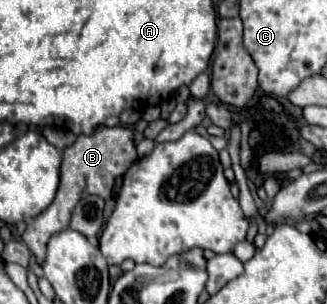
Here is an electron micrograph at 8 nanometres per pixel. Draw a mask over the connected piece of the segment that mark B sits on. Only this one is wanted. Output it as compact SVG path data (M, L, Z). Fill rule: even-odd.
M98 125L92 135L80 135L74 141L74 145L64 149L62 167L60 167L60 187L58 187L56 199L44 213L40 213L40 217L34 219L34 223L28 225L28 229L22 235L22 241L38 257L38 263L44 261L48 239L54 233L60 233L68 227L70 213L72 213L76 201L80 201L80 197L86 197L92 193L100 195L102 199L108 199L112 193L112 187L114 187L114 179L118 175L124 175L126 169L136 159L138 159L138 155L136 155L136 145L134 145L134 133L132 133L132 129L122 127L122 125L116 125L116 127Z

